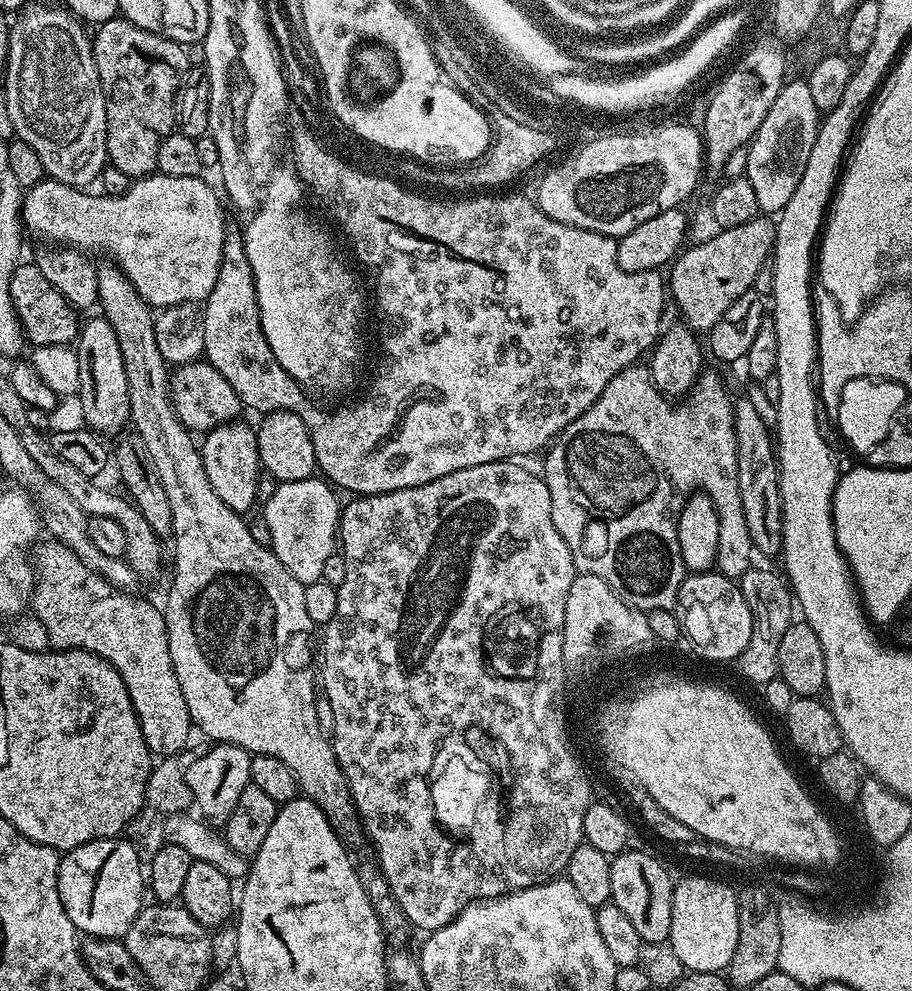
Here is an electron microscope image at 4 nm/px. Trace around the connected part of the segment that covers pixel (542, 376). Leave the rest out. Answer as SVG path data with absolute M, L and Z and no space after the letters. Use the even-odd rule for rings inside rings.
M299 136L296 152L299 153L300 171L308 178L309 183L314 184L332 202L332 208L340 220L343 220L344 234L352 235L357 252L363 256L360 264L372 271L372 280L376 283L376 312L380 315L380 365L376 368L376 377L373 378L368 393L353 408L336 408L333 412L327 412L315 404L317 401L294 378L290 378L290 374L286 374L282 366L278 366L278 358L274 358L274 350L270 350L262 334L254 278L250 262L244 253L243 239L239 235L229 235L225 239L224 261L218 270L218 282L214 282L214 290L202 304L205 330L202 356L214 366L214 370L218 370L218 374L222 374L222 378L226 378L226 382L230 382L230 386L234 386L234 394L238 394L245 409L253 408L259 414L279 411L298 414L298 418L306 422L306 430L310 430L319 475L337 489L345 488L352 492L348 494L356 496L377 496L383 492L434 482L446 474L454 474L454 470L466 470L470 466L482 466L495 460L524 458L520 456L528 456L539 448L547 449L563 428L570 426L570 422L574 422L583 412L590 410L590 406L594 406L602 390L606 390L606 382L610 382L614 374L637 363L641 359L640 355L644 351L645 355L659 340L662 331L660 319L664 316L664 296L666 300L665 277L663 280L659 271L622 270L622 266L618 266L616 240L613 237L558 222L547 216L536 205L535 199L524 194L507 195L502 200L478 200L472 204L427 204L415 196L405 195L400 188L393 187L393 184L369 179L368 176L362 176L344 164L337 163L332 156L321 152L310 136Z

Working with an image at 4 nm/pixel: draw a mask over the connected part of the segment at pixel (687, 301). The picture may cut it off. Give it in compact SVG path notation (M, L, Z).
M767 215L756 216L750 222L742 222L742 226L733 228L722 228L715 233L709 240L704 240L701 244L685 247L677 255L674 263L671 265L672 280L670 276L670 296L676 299L676 308L680 311L679 319L687 324L693 332L697 334L706 334L742 298L742 294L753 291L752 283L758 275L758 270L769 261L776 243L776 226Z

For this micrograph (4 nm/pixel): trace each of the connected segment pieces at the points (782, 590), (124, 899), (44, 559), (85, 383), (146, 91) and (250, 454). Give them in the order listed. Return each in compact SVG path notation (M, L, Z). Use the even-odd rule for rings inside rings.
M753 566L750 570L746 570L746 574L742 574L738 581L752 615L750 642L746 642L746 650L742 650L738 667L741 674L756 686L763 686L766 682L779 677L778 645L782 643L782 634L786 634L788 627L794 623L792 616L794 593L787 579L779 571L777 572Z
M127 838L91 840L63 853L58 870L58 894L77 933L88 938L123 937L146 904L146 872L142 869L135 846Z
M45 539L35 552L30 608L46 626L51 647L93 652L122 674L122 682L126 682L149 752L161 758L189 747L188 735L194 732L194 722L186 698L182 698L182 686L178 686L174 662L170 662L168 627L163 611L136 596L140 594L118 588L90 570L74 550L59 540Z
M96 314L93 320L85 319L80 325L74 347L78 354L78 366L82 366L78 401L80 400L80 412L84 415L83 423L97 434L123 433L129 427L132 411L130 390L126 386L126 362L122 360L122 346L118 344L114 326L103 314Z
M123 18L108 20L99 25L95 32L92 53L106 102L108 164L122 170L122 173L131 178L151 176L156 172L158 146L162 146L164 139L177 127L176 102L182 81L190 68L185 45L176 44L159 32L142 30L142 26L134 26L134 22Z
M237 418L227 424L219 424L203 437L200 444L202 466L206 466L206 478L210 478L210 486L230 506L230 510L241 514L248 514L252 504L257 503L256 479L261 474L260 455L256 441L256 428L243 424L243 419Z

